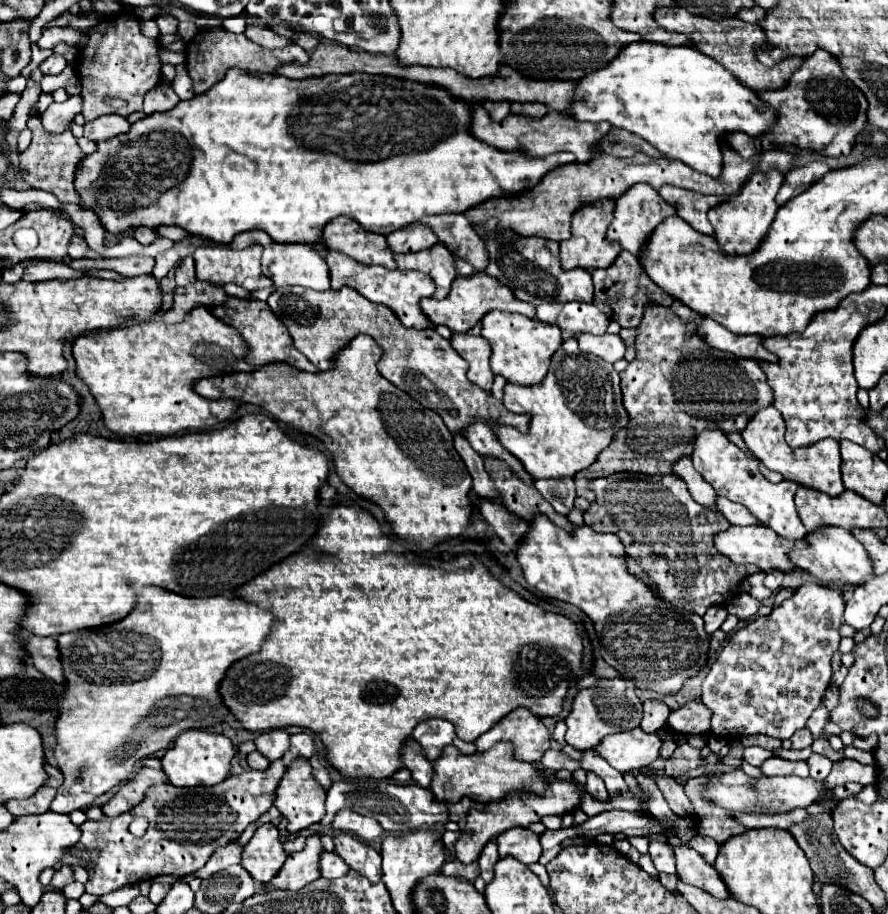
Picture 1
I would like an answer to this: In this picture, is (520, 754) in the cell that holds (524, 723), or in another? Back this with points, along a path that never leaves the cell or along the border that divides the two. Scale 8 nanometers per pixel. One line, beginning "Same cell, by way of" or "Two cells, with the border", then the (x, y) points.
Same cell, by way of (523, 739)

